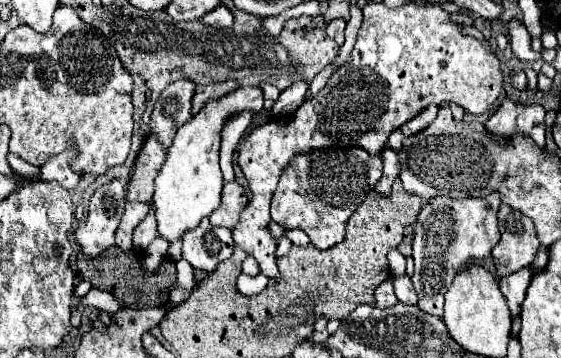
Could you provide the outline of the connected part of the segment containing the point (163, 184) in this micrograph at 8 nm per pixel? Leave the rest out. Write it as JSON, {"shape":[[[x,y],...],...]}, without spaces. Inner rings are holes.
{"shape":[[[256,86],[238,88],[218,100],[210,100],[202,106],[190,122],[178,128],[178,134],[168,148],[168,158],[156,178],[156,190],[152,204],[156,208],[158,234],[168,242],[180,238],[186,230],[198,226],[198,222],[210,216],[220,206],[222,192],[222,172],[220,172],[220,134],[222,126],[240,112],[260,112],[262,110],[262,90]]]}

